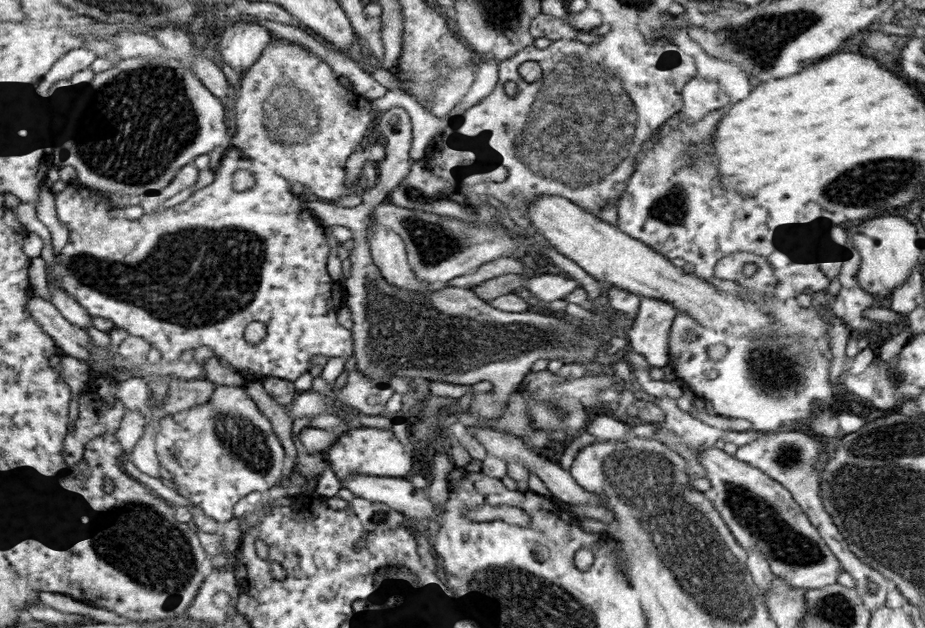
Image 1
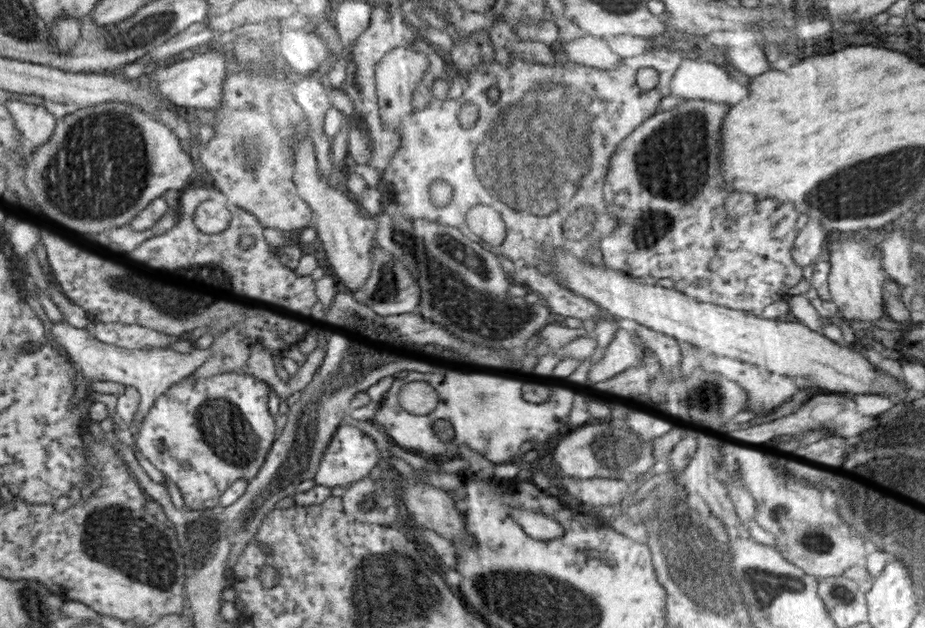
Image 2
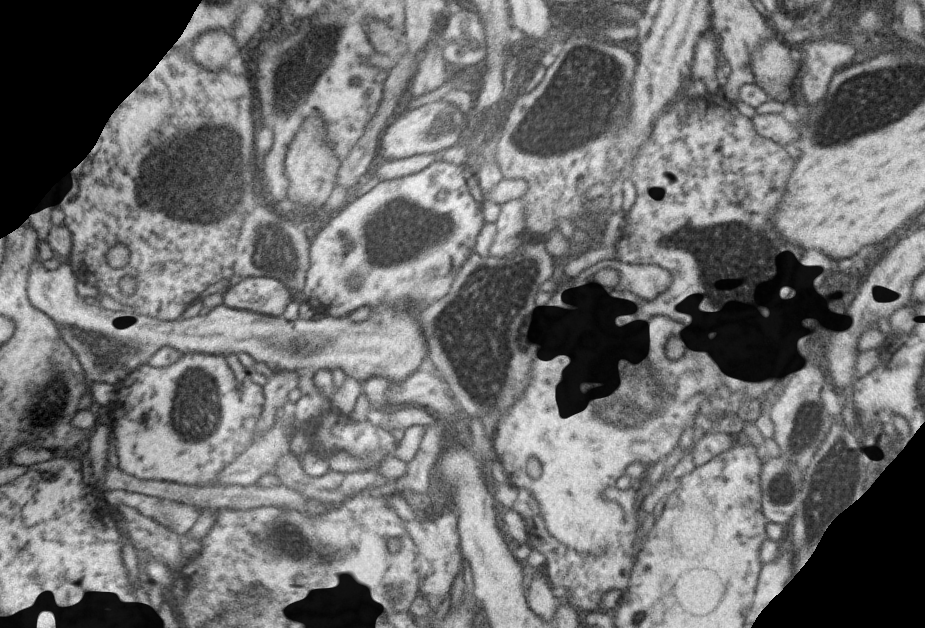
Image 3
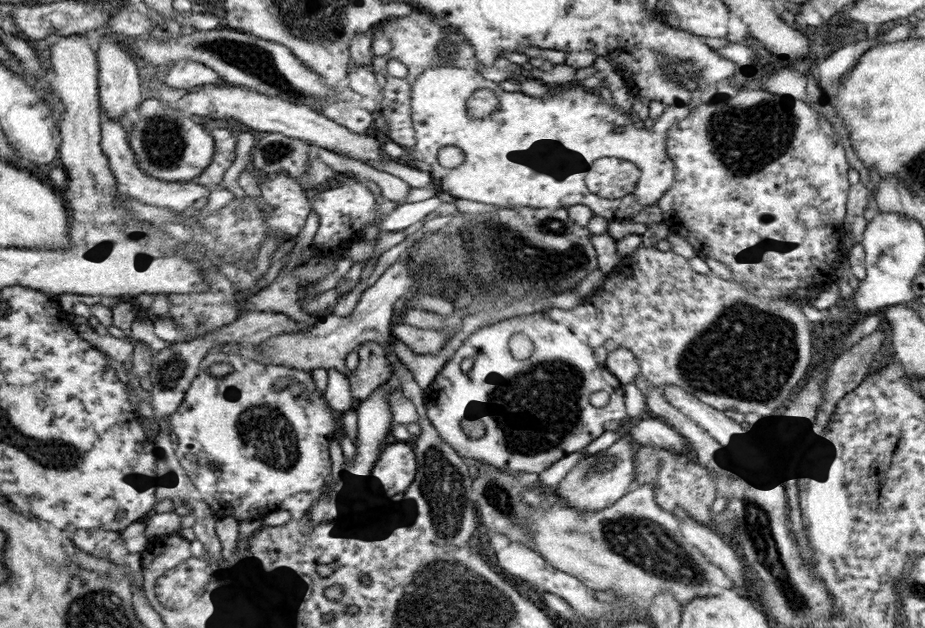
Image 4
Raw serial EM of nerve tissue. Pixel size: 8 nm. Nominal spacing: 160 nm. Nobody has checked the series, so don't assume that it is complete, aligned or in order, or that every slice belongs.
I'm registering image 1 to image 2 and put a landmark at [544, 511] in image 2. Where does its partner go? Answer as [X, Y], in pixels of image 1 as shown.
[555, 529]

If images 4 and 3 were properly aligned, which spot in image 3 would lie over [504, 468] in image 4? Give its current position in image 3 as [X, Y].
[336, 216]

